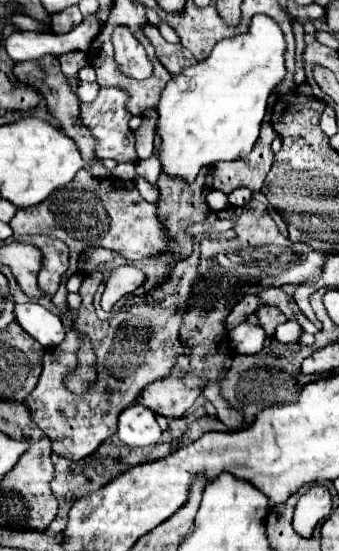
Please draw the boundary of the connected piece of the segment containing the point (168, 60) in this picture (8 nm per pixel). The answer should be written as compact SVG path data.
M150 22L144 24L144 36L152 42L154 50L156 50L156 58L160 60L160 64L170 72L170 74L178 74L182 72L186 66L192 66L196 62L196 58L192 56L190 50L186 50L180 44L168 44L156 26L152 26Z

